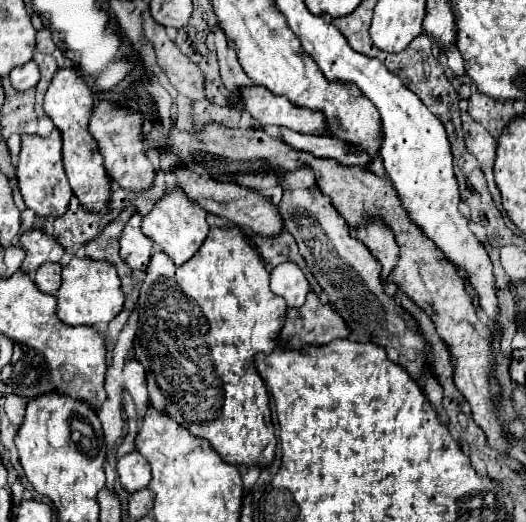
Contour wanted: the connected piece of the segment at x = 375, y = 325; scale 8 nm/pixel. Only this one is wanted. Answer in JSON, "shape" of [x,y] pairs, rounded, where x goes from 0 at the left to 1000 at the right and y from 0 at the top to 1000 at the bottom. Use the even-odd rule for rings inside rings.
{"shape":[[[584,318],[565,322],[561,330],[546,330],[546,337],[534,337],[530,356],[538,360],[538,379],[527,391],[527,406],[534,410],[546,444],[557,448],[568,471],[568,487],[584,502],[584,513],[603,533],[606,548],[622,559],[629,586],[652,605],[652,613],[671,636],[702,644],[705,655],[732,667],[743,693],[770,701],[781,724],[797,724],[812,697],[812,659],[789,628],[774,625],[774,613],[785,609],[770,594],[751,586],[747,571],[732,559],[728,548],[728,540],[736,540],[740,521],[747,517],[747,506],[755,506],[755,464],[747,444],[728,421],[721,421],[721,414],[705,414],[698,429],[686,429],[671,441],[671,452],[679,456],[675,460],[656,418],[603,360],[595,326]],[[705,487],[721,498],[724,510]]]}

